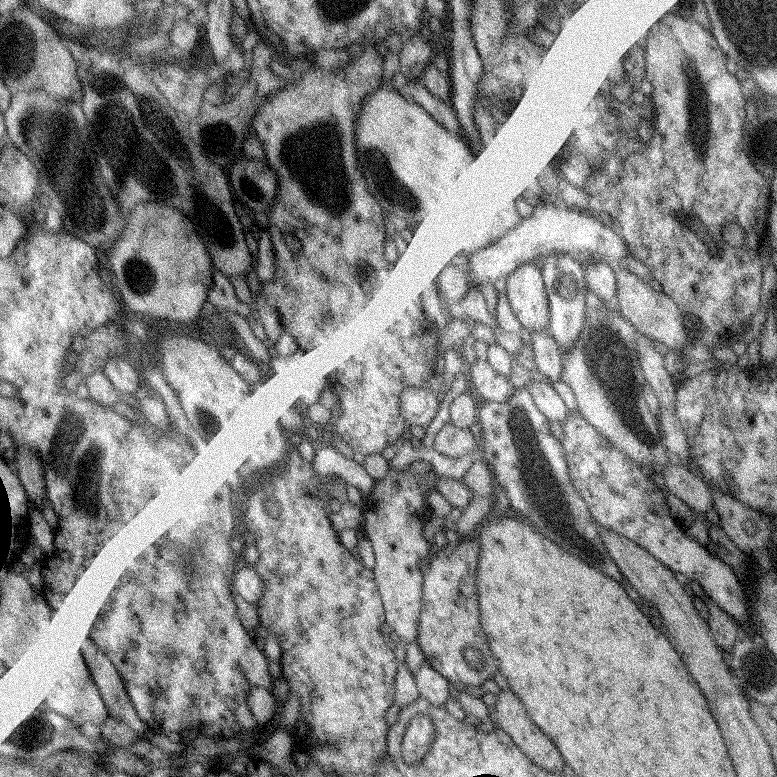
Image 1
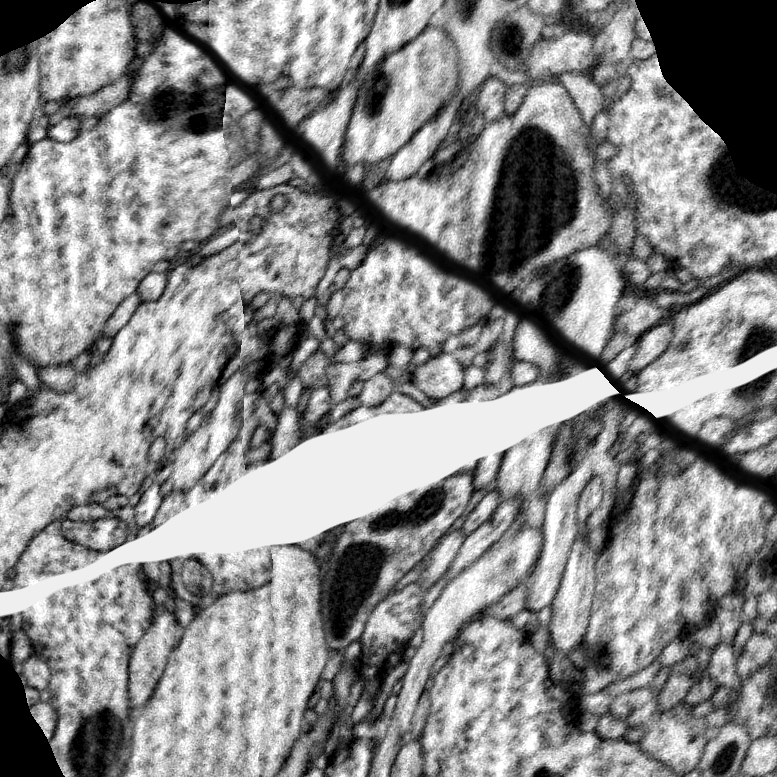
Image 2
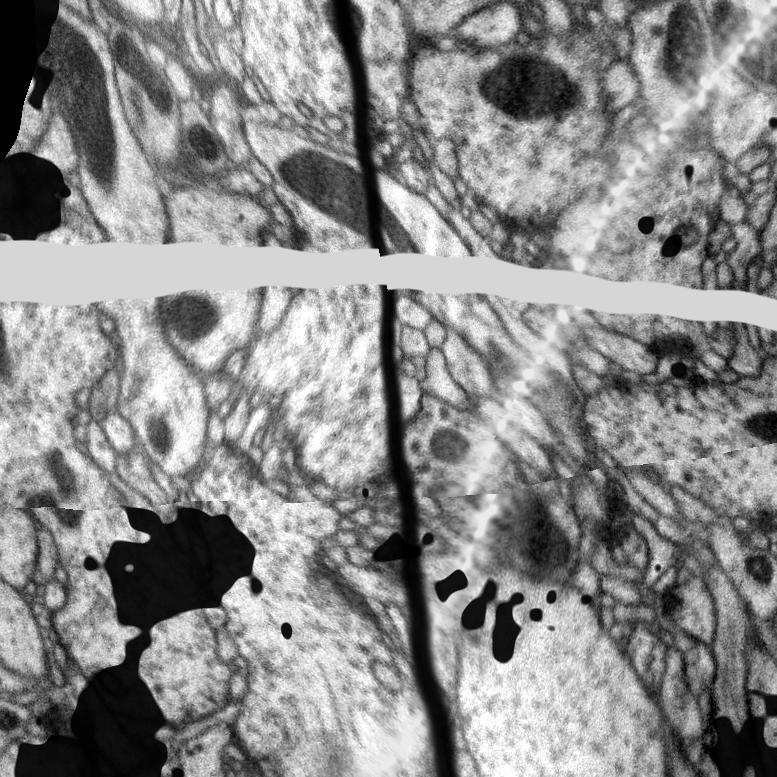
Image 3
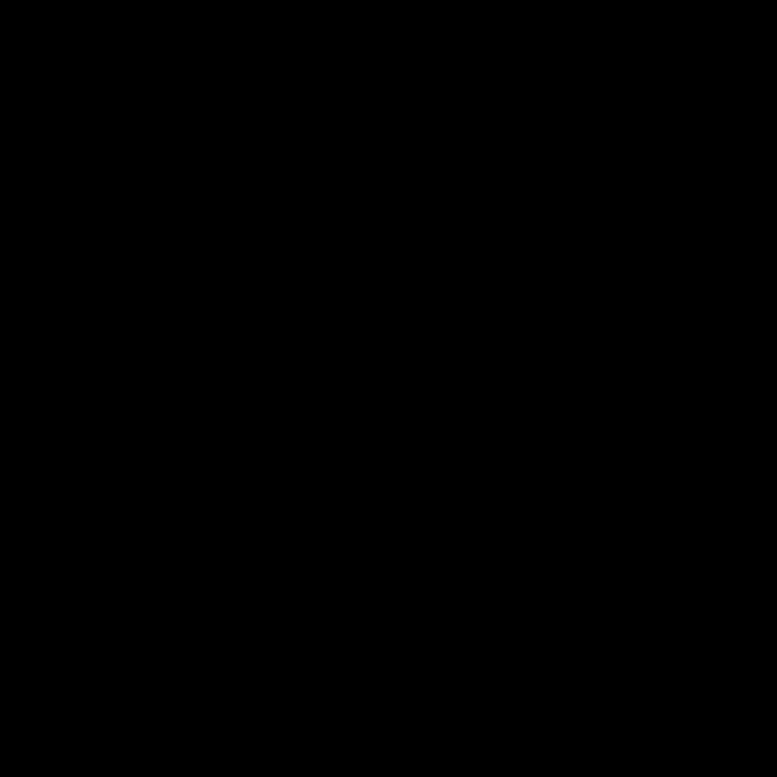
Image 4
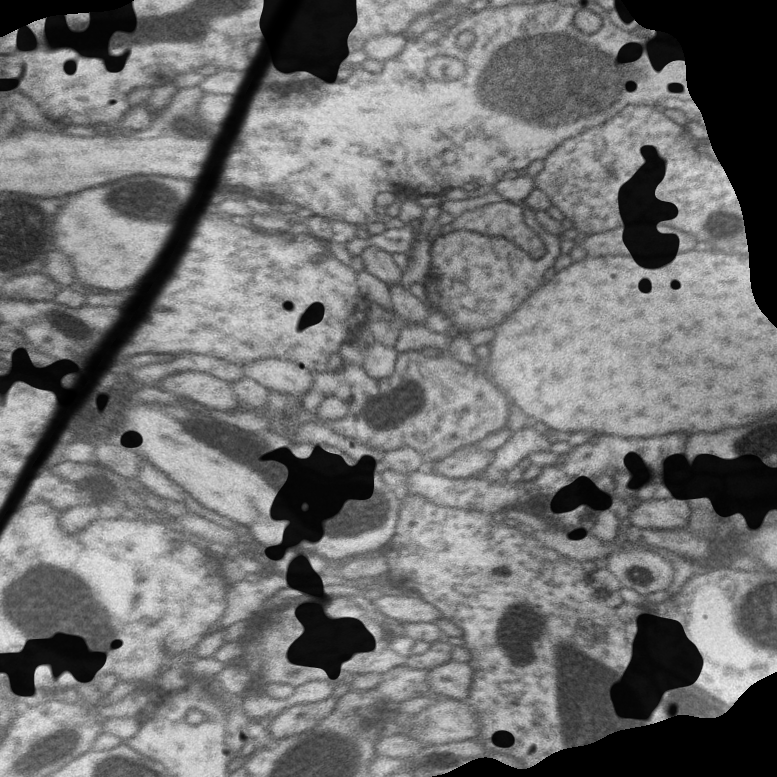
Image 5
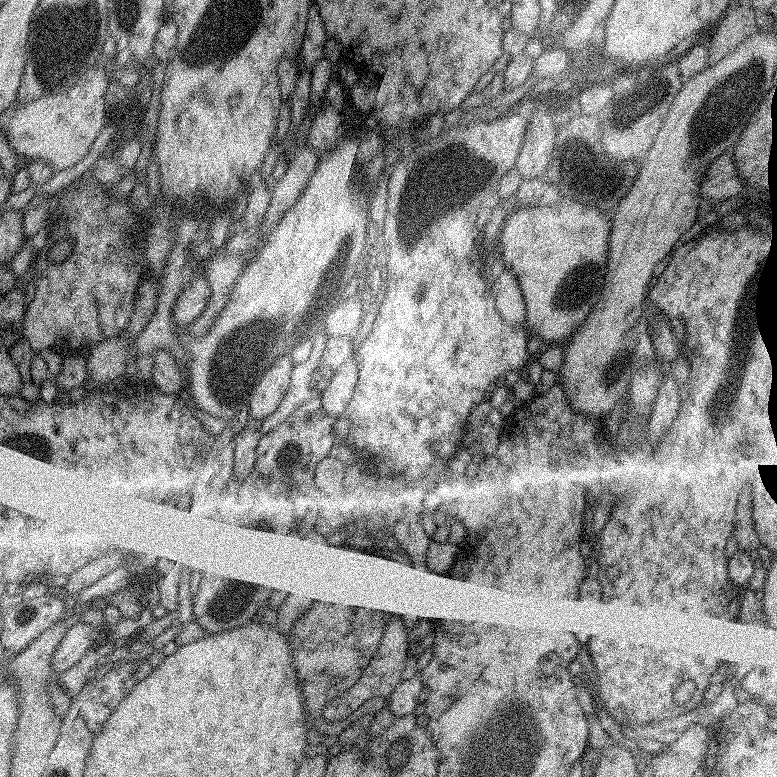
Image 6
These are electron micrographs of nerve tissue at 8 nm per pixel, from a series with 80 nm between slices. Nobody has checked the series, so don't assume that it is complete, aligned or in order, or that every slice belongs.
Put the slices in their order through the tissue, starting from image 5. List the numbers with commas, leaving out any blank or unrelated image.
5, 6, 3, 2, 1

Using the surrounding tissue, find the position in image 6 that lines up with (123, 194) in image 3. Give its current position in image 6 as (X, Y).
(660, 211)

